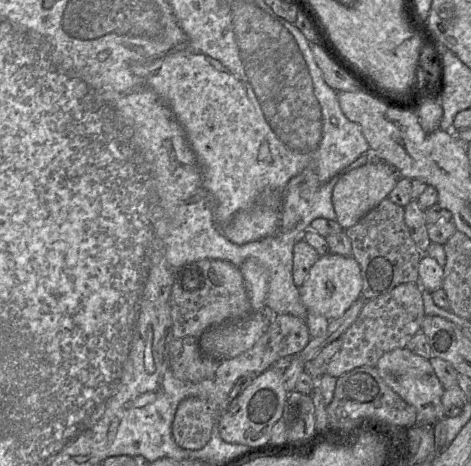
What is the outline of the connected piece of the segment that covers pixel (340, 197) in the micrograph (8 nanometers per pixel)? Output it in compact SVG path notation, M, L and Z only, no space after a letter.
M371 161L342 175L332 192L336 221L344 230L354 226L367 212L388 197L398 178L396 171L384 161Z

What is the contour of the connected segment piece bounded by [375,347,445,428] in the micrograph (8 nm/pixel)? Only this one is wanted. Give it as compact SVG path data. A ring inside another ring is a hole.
M406 347L397 348L384 353L375 368L384 382L416 409L417 425L425 424L428 428L445 417L441 403L441 397L445 389L428 359L413 353Z

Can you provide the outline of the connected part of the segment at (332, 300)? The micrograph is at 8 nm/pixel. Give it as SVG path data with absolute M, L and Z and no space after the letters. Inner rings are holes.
M328 253L320 256L311 266L306 279L299 287L299 293L307 311L322 315L330 321L340 318L353 302L361 297L361 289L361 272L355 258Z

